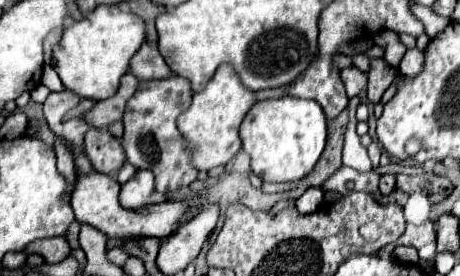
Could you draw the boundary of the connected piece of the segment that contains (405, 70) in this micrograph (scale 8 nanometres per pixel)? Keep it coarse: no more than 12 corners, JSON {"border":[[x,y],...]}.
{"border":[[407,50],[399,64],[403,76],[417,76],[423,70],[423,52]]}

